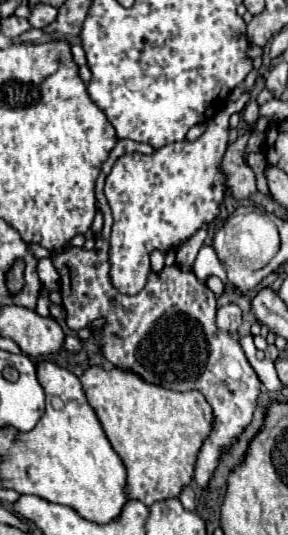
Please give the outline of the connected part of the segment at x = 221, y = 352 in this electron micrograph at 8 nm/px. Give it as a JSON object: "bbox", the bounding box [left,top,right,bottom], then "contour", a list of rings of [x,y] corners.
{"bbox":[53,140,261,488],"contour":[[[119,140],[111,150],[95,184],[97,204],[105,218],[105,226],[95,242],[95,248],[71,248],[53,258],[53,264],[61,274],[61,294],[67,312],[67,326],[79,332],[81,328],[87,328],[95,320],[103,318],[105,324],[93,330],[93,338],[101,354],[115,368],[133,372],[145,382],[159,384],[169,390],[185,392],[193,388],[207,398],[215,412],[215,424],[211,436],[203,442],[195,464],[195,482],[199,488],[207,488],[217,470],[221,454],[229,450],[249,426],[261,394],[261,380],[251,368],[237,336],[215,326],[217,298],[205,284],[195,278],[193,272],[181,272],[177,266],[165,266],[161,274],[151,274],[145,288],[135,296],[125,296],[111,284],[111,264],[107,256],[111,210],[103,196],[103,184],[111,172],[113,162],[129,152],[151,154],[153,148],[133,140]]]}

